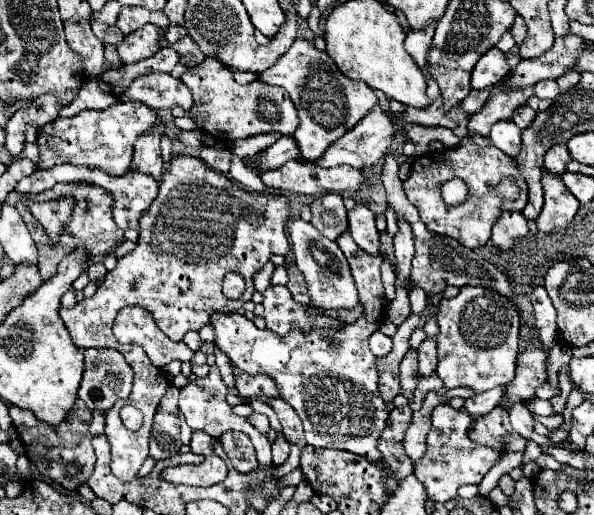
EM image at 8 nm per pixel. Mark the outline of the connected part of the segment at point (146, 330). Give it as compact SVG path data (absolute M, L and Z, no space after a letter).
M126 306L118 312L114 320L114 336L120 344L140 344L158 368L168 366L172 360L188 362L194 358L194 350L184 342L172 342L158 328L148 310L140 306Z

